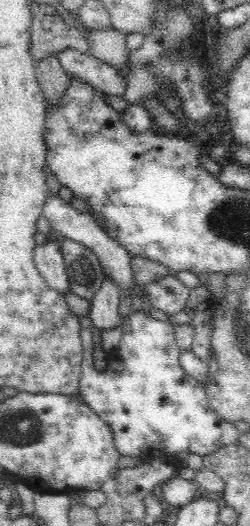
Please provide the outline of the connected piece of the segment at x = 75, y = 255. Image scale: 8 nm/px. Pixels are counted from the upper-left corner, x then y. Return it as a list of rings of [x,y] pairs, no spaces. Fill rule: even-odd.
[[[68,238],[64,239],[61,252],[69,291],[90,300],[104,281],[104,269],[97,255],[83,244]]]

